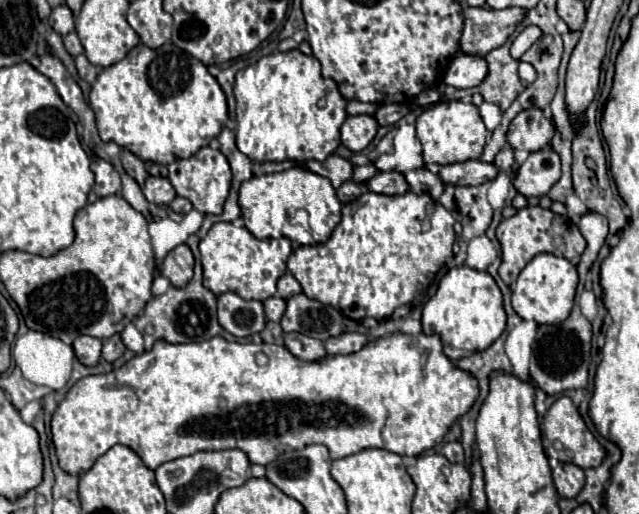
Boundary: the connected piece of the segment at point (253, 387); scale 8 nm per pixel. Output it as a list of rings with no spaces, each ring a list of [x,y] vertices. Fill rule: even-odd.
[[[423,332],[417,336],[391,334],[391,336],[369,342],[367,348],[361,348],[359,352],[353,352],[347,356],[327,356],[319,362],[303,362],[303,360],[295,358],[285,346],[253,344],[253,342],[249,342],[249,344],[227,342],[221,336],[215,336],[215,338],[209,338],[203,342],[191,342],[191,344],[169,344],[165,340],[157,340],[149,352],[133,356],[121,368],[117,368],[109,374],[85,376],[83,380],[79,380],[67,392],[67,398],[57,406],[57,410],[51,418],[51,434],[53,434],[53,444],[55,444],[55,454],[57,454],[59,466],[67,474],[87,472],[95,464],[95,460],[99,456],[103,456],[115,444],[123,444],[123,446],[131,448],[143,460],[143,464],[151,470],[159,468],[161,464],[165,464],[169,460],[175,460],[181,456],[191,456],[191,454],[201,452],[201,450],[229,450],[229,448],[237,448],[237,450],[245,452],[249,464],[263,464],[263,466],[269,464],[271,460],[275,460],[285,450],[301,450],[309,444],[327,446],[331,458],[345,458],[345,456],[357,454],[365,448],[385,448],[385,450],[395,452],[399,456],[419,456],[419,454],[423,454],[423,452],[427,452],[443,442],[443,438],[449,432],[449,428],[453,426],[453,422],[457,422],[463,414],[469,412],[469,408],[475,404],[477,396],[479,396],[479,384],[477,384],[475,376],[471,376],[471,372],[463,372],[461,368],[457,368],[457,364],[451,362],[443,354],[443,344],[441,344],[439,334],[431,334],[431,336],[427,336]],[[259,354],[265,354],[265,358],[267,358],[265,364],[257,362]]]

